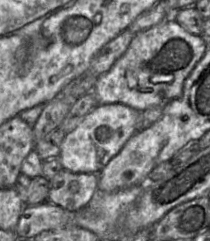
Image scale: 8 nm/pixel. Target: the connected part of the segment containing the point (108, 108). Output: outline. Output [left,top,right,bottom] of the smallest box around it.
[58,103,140,175]

